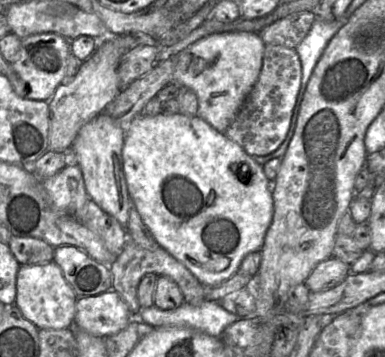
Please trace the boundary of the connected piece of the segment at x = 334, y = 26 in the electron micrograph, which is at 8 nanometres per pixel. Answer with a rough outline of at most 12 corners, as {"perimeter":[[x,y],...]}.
{"perimeter":[[316,17],[304,39],[295,47],[301,62],[301,84],[306,83],[327,43],[343,21]]}

